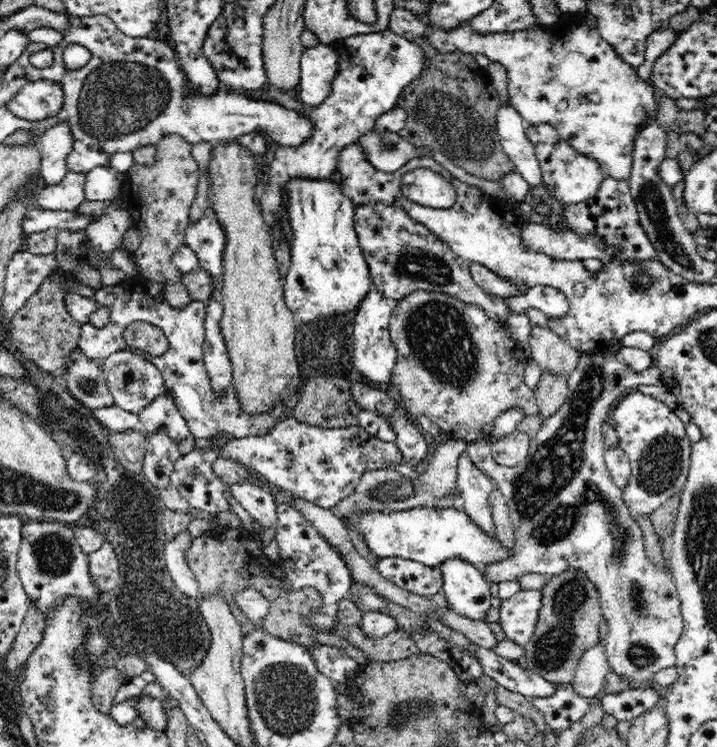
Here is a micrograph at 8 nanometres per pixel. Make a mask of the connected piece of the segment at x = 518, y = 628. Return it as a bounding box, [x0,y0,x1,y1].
[499,590,542,647]

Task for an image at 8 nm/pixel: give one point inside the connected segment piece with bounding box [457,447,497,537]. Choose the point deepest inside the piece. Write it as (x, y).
(474, 485)

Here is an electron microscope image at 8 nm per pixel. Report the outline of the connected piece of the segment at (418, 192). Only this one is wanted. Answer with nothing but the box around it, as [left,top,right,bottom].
[402,168,457,208]

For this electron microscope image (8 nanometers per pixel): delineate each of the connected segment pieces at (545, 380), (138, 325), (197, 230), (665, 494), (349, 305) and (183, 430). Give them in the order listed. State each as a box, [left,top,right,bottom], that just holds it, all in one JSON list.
[[535,371,567,420],[122,320,169,357],[185,203,227,281],[608,390,692,519],[282,177,373,324],[139,392,191,443]]

